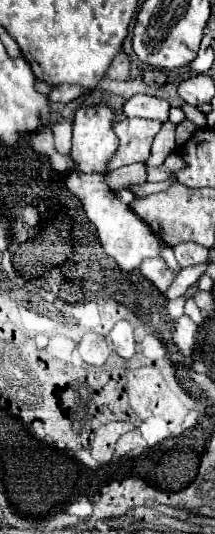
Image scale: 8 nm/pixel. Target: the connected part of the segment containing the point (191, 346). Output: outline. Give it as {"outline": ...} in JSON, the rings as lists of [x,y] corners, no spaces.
{"outline":[[[183,315],[175,321],[172,339],[184,356],[191,356],[196,348],[197,329],[188,316]]]}

